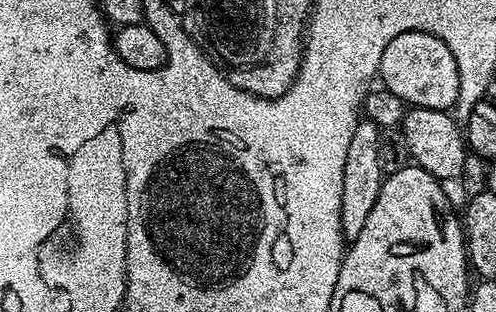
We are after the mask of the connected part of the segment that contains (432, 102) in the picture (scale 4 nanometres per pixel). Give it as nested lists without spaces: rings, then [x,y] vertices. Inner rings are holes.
[[[409,31],[392,37],[388,49],[384,49],[384,57],[380,57],[378,75],[381,86],[396,93],[403,103],[433,111],[450,111],[457,101],[457,90],[462,87],[452,49],[444,45],[441,37],[426,31]]]

